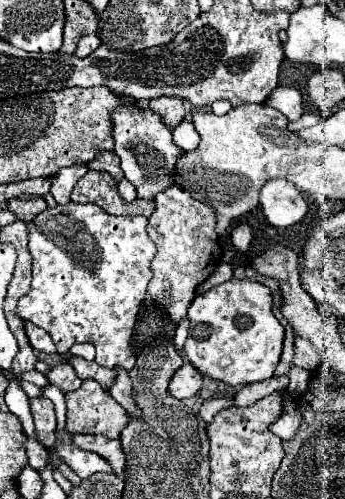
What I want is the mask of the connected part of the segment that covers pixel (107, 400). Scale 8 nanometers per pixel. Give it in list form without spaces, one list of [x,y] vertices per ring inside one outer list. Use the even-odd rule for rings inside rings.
[[[85,379],[77,391],[67,393],[65,401],[65,429],[69,433],[91,433],[117,439],[129,421],[127,411],[93,379]]]

